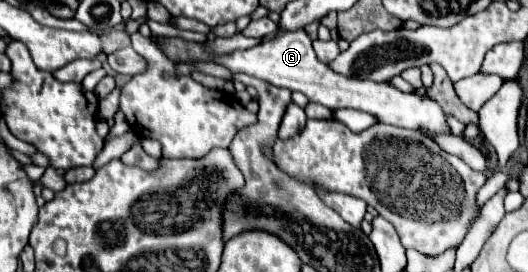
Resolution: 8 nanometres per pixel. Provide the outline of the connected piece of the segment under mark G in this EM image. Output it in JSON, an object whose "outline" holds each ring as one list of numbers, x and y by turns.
{"outline":[[304,29,284,32,269,41,263,41,257,47,251,47,245,51,233,51,213,61,225,65,231,73,237,73,237,71,249,73,253,77,273,83,275,87,285,87,289,91,301,91,303,95,307,95,309,101,321,103,329,109,341,109,341,107,359,109,359,111,373,115,379,123,425,131,429,135,449,135,451,133,447,115,443,113,437,101,433,101,425,93,423,95,403,93,389,81,371,81,371,79,361,79,353,75,347,77,347,75,333,71,331,67,327,67,327,63,317,59,313,51,312,40]]}

